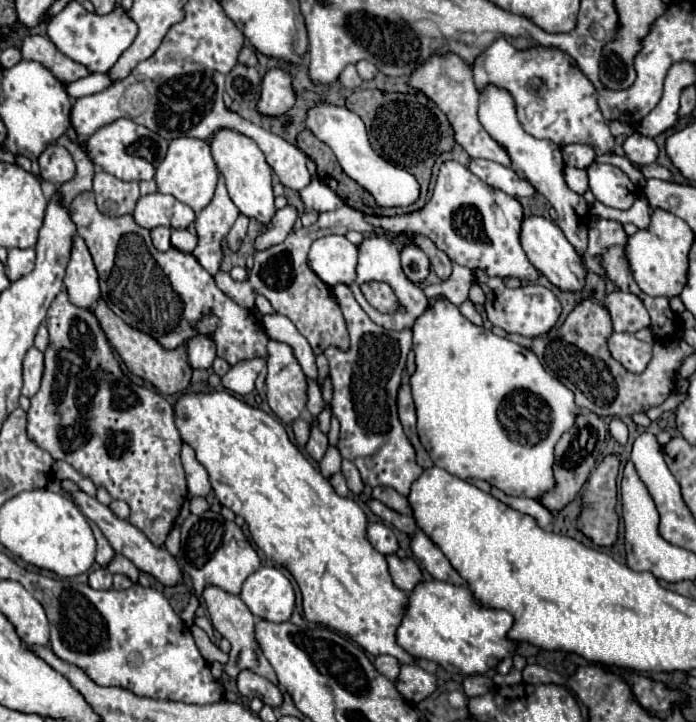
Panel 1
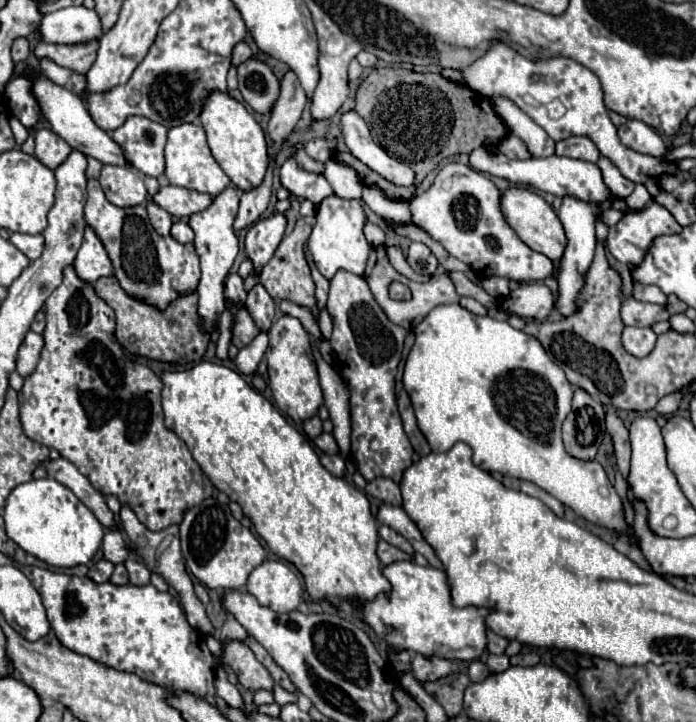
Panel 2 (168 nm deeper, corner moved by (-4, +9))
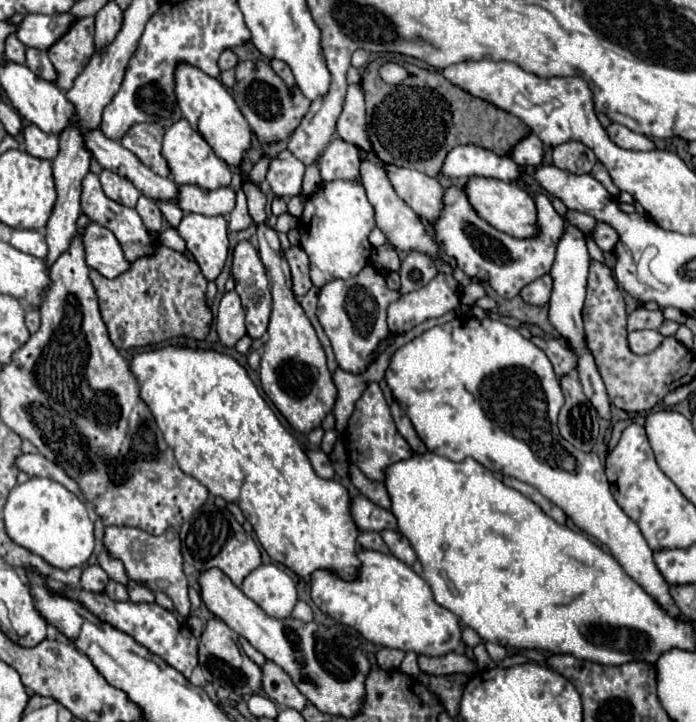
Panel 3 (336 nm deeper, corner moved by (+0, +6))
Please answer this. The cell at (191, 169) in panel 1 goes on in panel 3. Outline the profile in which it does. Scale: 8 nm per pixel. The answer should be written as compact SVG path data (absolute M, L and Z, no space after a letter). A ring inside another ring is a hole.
M181 118L179 122L175 122L163 138L163 156L169 162L171 168L171 176L173 180L181 186L181 184L195 184L199 188L205 190L217 190L221 186L229 186L231 184L231 168L225 160L221 160L213 148L207 144L207 140L197 134L189 122L185 118Z

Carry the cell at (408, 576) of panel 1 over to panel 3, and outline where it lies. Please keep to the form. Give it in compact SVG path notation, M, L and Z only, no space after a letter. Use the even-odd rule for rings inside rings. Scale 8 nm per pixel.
M359 532L357 542L359 542L361 548L367 548L367 550L377 550L377 552L383 552L383 554L389 552L389 548L383 542L383 538L381 538L379 532Z

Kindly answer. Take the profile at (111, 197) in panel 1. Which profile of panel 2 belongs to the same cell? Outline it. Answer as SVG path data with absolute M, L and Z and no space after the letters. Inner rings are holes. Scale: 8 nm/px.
M103 165L99 183L109 203L117 207L133 207L147 203L147 189L143 177L133 167L121 165Z

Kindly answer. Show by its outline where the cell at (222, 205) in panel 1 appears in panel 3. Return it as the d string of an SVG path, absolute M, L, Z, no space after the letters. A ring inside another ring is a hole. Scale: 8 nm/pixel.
M185 214L177 232L195 256L207 280L215 280L227 260L227 226L223 216Z

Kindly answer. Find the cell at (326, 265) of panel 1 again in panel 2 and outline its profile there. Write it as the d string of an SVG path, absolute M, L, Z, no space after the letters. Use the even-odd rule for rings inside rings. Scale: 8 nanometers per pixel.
M337 195L321 201L321 205L317 207L317 223L311 231L307 247L311 251L315 267L323 277L331 279L339 269L363 275L371 249L371 245L363 235L363 225L365 225L365 213L361 201L345 201Z

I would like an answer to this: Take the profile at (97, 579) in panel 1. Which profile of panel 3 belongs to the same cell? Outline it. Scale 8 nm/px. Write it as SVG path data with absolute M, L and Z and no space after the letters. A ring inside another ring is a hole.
M93 564L93 566L87 566L83 570L83 576L81 576L81 586L87 590L87 592L103 592L105 590L105 584L107 584L107 574L101 566Z

